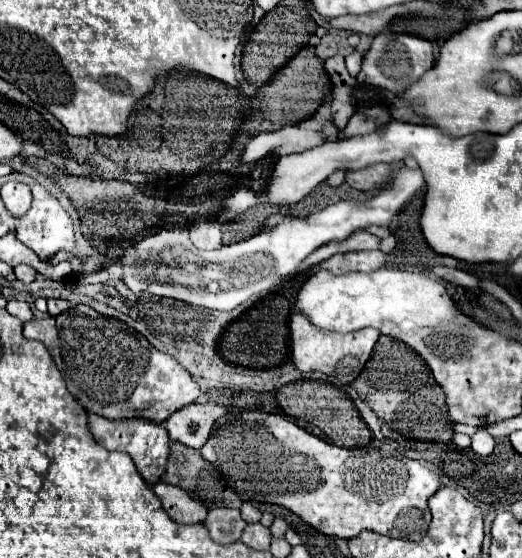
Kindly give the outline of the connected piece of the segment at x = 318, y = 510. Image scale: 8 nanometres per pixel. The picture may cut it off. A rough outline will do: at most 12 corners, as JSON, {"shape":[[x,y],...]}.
{"shape":[[279,414],[217,420],[201,448],[249,502],[327,536],[419,540],[441,486],[399,498],[343,486],[351,448]]}

